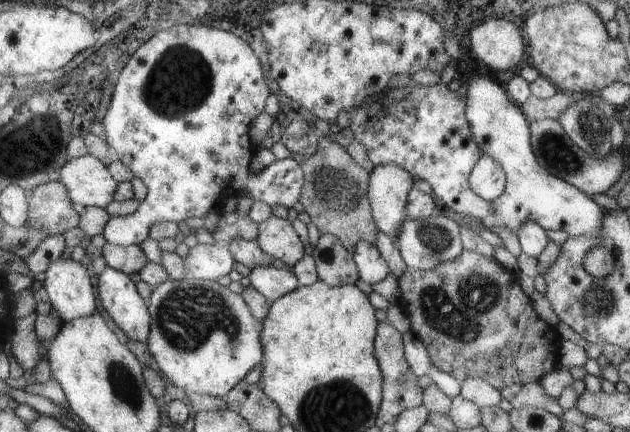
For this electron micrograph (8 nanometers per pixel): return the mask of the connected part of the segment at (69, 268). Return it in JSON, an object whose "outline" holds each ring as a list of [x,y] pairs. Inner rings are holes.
{"outline":[[[73,258],[55,259],[45,269],[44,287],[50,307],[63,321],[89,317],[95,313],[95,293],[85,264]]]}

